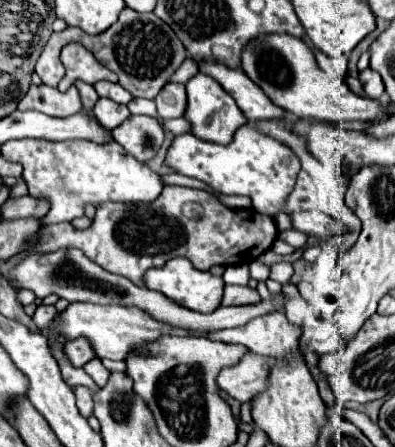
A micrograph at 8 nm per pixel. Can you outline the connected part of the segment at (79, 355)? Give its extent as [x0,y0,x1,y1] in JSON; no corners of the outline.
[64,338,96,366]

